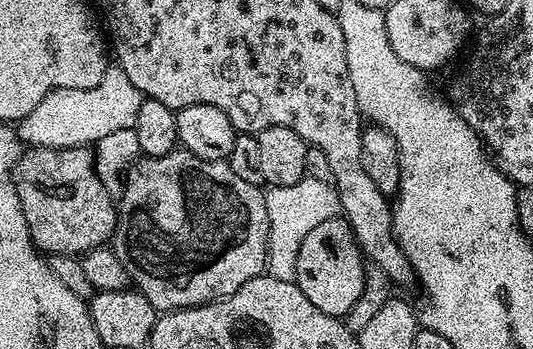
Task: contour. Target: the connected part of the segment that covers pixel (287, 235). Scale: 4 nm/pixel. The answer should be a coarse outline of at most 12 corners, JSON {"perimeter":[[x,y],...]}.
{"perimeter":[[323,180],[265,190],[268,277],[297,280],[301,241],[335,210]]}

